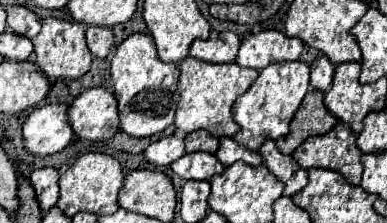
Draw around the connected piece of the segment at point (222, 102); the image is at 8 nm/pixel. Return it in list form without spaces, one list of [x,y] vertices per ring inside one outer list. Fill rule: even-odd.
[[[187,57],[179,63],[179,105],[175,113],[177,129],[193,133],[197,129],[207,129],[215,137],[233,137],[239,133],[239,125],[233,119],[233,103],[241,97],[249,85],[257,79],[259,71],[243,69],[237,63],[207,63],[195,57]]]

